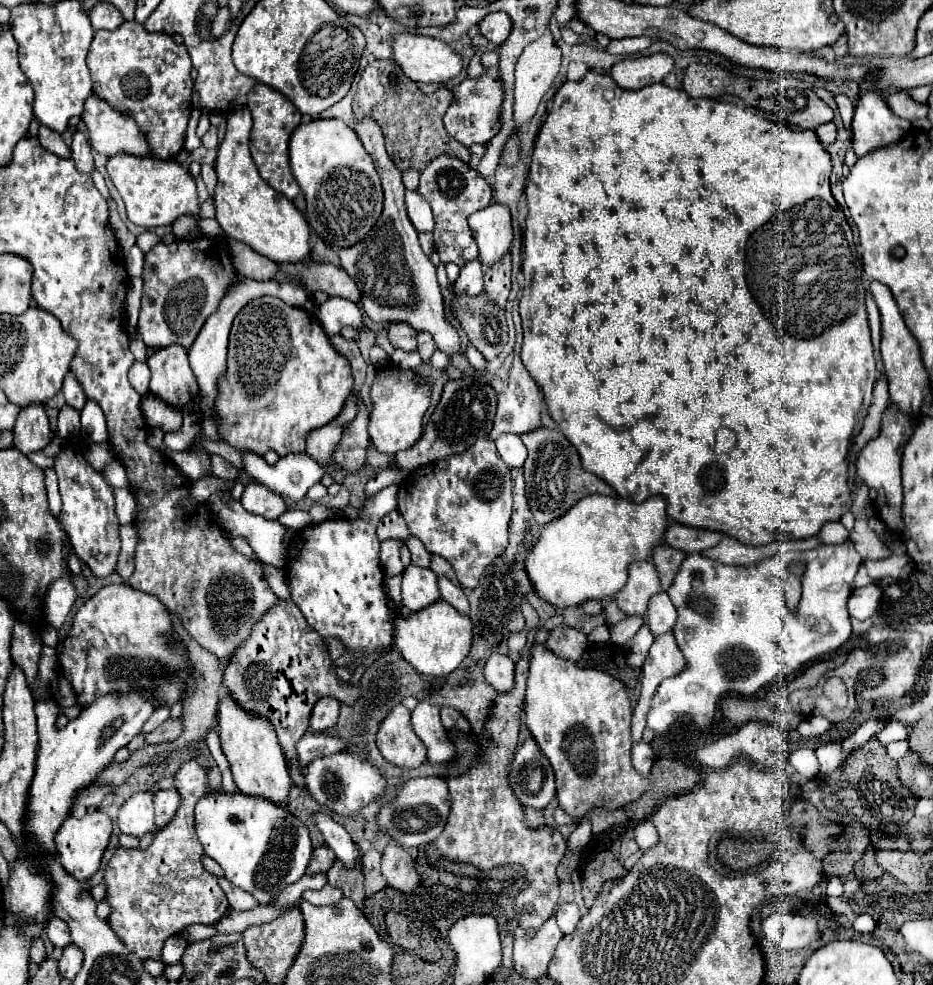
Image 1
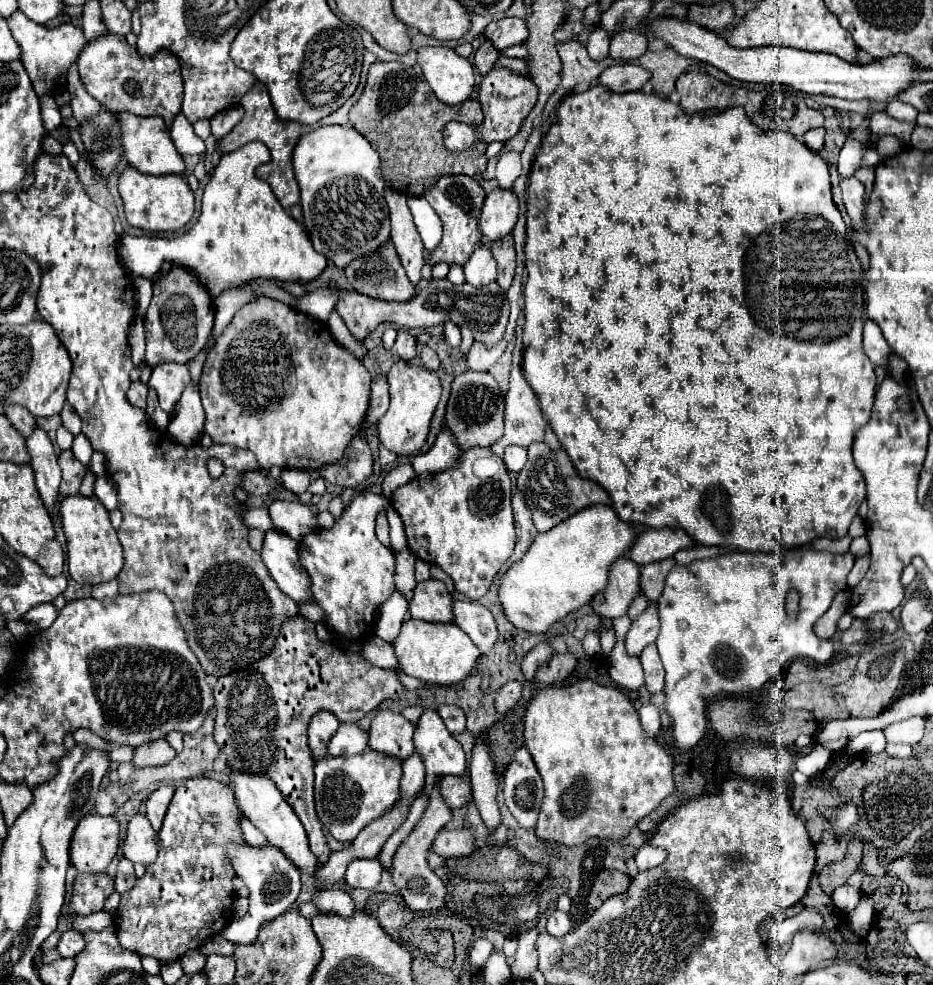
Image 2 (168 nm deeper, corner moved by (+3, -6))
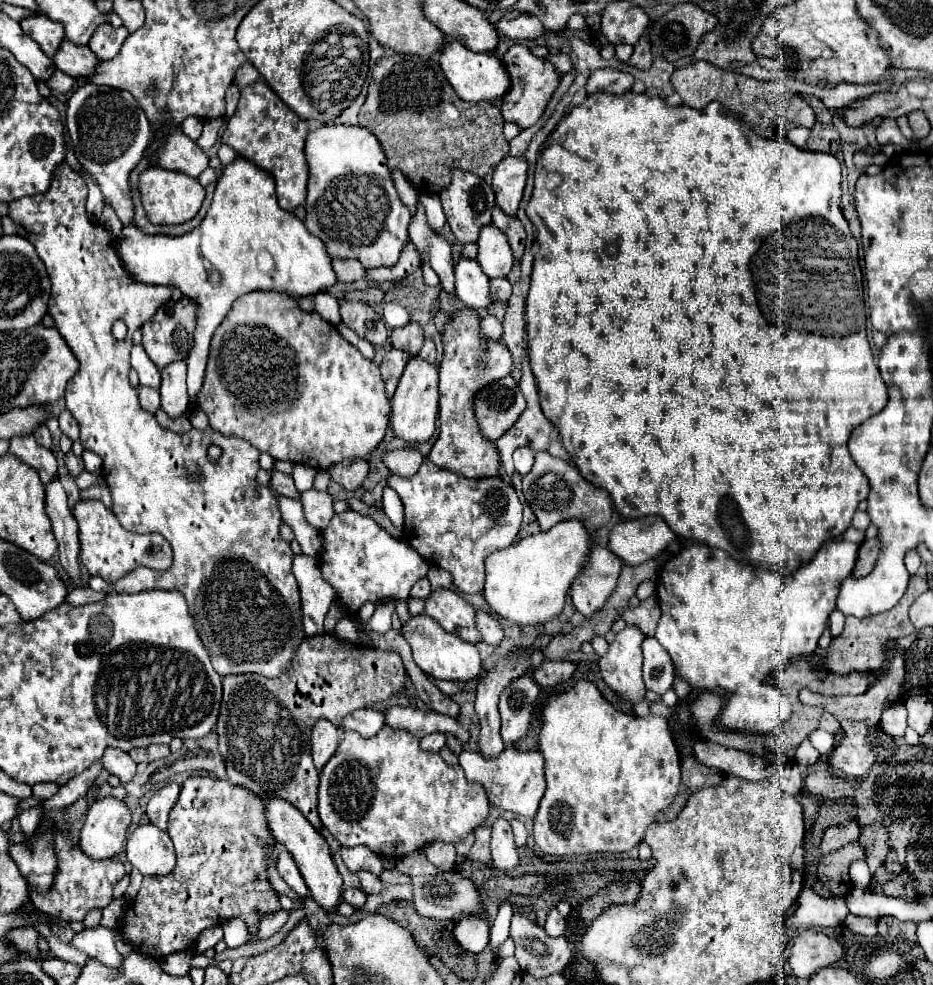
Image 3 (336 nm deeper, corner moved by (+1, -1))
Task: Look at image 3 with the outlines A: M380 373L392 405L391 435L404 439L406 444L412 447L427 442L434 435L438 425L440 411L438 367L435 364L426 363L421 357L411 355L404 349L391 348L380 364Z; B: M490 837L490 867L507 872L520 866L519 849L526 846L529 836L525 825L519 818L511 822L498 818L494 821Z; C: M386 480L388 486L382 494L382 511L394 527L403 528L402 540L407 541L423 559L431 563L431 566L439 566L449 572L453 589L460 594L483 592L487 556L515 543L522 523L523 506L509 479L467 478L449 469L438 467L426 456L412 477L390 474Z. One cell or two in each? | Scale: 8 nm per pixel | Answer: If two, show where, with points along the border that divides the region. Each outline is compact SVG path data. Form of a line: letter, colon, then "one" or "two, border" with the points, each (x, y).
A: two, border (414, 356), (404, 366), (391, 398)
B: two, border (510, 822), (514, 842), (519, 848)
C: two, border (388, 486), (398, 494), (402, 503), (402, 527)

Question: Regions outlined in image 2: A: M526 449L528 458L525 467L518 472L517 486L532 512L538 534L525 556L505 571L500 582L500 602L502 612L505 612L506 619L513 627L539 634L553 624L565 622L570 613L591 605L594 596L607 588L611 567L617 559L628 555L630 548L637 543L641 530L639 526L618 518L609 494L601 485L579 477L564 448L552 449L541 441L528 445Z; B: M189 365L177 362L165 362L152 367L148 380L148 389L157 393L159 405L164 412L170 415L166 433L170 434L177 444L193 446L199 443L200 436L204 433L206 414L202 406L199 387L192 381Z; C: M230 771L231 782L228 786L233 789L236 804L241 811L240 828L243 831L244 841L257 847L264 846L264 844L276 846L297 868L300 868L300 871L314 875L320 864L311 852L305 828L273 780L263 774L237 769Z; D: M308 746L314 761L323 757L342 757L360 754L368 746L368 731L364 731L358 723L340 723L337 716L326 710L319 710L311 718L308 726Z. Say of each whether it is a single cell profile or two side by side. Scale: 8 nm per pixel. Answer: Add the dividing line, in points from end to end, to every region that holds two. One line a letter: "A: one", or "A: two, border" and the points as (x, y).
A: two, border (611, 505), (596, 504), (583, 507), (554, 527), (538, 533)
B: two, border (191, 380), (184, 388), (171, 415)
C: two, border (241, 813), (264, 836), (268, 843)
D: two, border (340, 723), (326, 743), (326, 756)

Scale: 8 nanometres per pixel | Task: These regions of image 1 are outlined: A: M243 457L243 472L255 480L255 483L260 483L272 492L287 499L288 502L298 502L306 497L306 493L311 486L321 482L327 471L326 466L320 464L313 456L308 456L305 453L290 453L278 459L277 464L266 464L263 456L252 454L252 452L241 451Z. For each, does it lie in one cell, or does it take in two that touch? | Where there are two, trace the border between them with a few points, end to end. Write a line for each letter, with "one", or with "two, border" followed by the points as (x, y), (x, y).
A: one

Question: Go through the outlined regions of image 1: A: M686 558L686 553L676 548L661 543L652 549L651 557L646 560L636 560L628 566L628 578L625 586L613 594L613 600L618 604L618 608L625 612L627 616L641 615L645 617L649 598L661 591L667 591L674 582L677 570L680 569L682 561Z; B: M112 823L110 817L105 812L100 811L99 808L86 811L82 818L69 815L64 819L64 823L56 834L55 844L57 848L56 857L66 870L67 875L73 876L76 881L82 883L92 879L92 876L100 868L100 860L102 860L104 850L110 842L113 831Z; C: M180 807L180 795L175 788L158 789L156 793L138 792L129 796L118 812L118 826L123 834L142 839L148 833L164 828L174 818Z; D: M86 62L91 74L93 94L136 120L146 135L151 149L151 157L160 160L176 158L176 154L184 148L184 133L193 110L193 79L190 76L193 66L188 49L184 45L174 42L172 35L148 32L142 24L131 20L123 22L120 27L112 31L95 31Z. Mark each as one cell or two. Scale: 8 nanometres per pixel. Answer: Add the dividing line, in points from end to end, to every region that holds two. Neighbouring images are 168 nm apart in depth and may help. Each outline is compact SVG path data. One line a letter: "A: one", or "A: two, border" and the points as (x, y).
A: two, border (650, 558), (651, 564), (659, 578), (661, 590)
B: one
C: two, border (153, 793), (154, 825), (157, 828)
D: one

